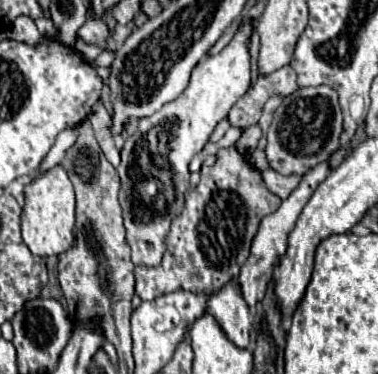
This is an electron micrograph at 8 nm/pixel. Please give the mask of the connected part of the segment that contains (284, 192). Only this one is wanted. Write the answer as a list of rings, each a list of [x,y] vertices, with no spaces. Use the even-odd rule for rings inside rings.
[[[263,170],[261,172],[263,174],[263,182],[265,182],[265,186],[273,192],[273,194],[277,194],[281,200],[285,200],[297,186],[299,186],[299,182],[301,182],[301,176],[297,176],[297,174],[291,174],[291,176],[283,176],[283,174],[277,174],[275,170]]]

